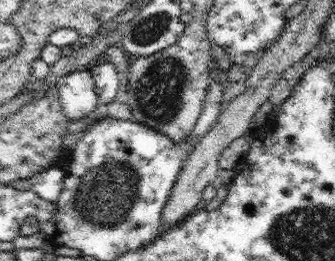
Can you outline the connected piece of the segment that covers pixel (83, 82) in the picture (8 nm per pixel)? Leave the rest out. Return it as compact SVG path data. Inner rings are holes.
M89 70L71 71L56 85L62 111L74 121L90 116L100 101Z

